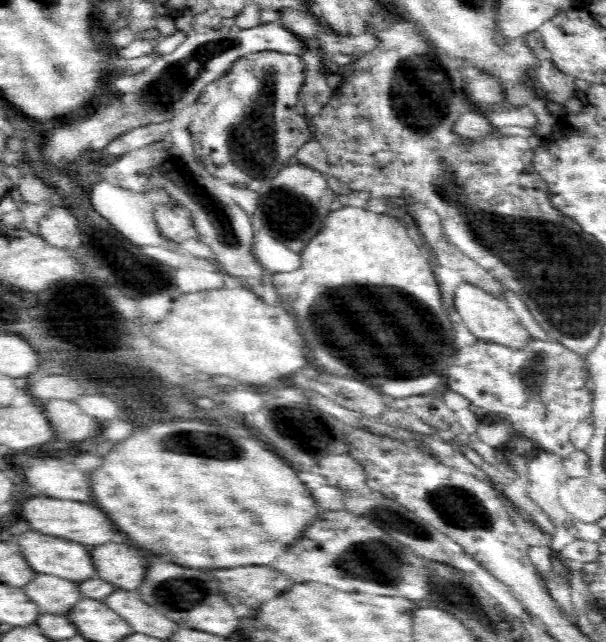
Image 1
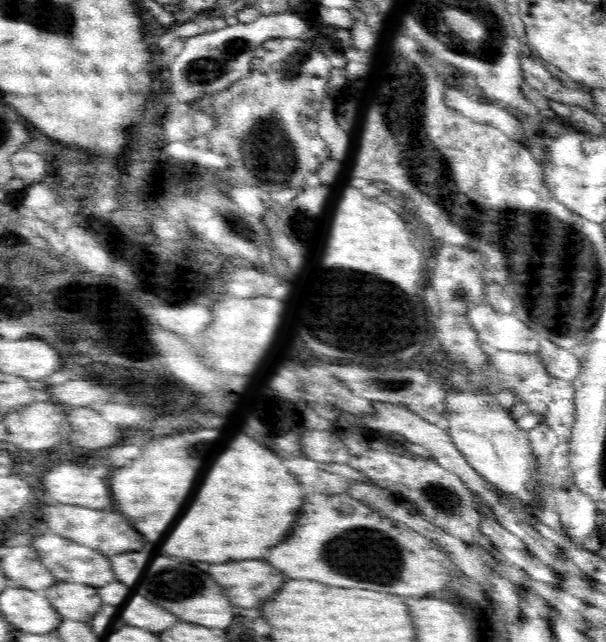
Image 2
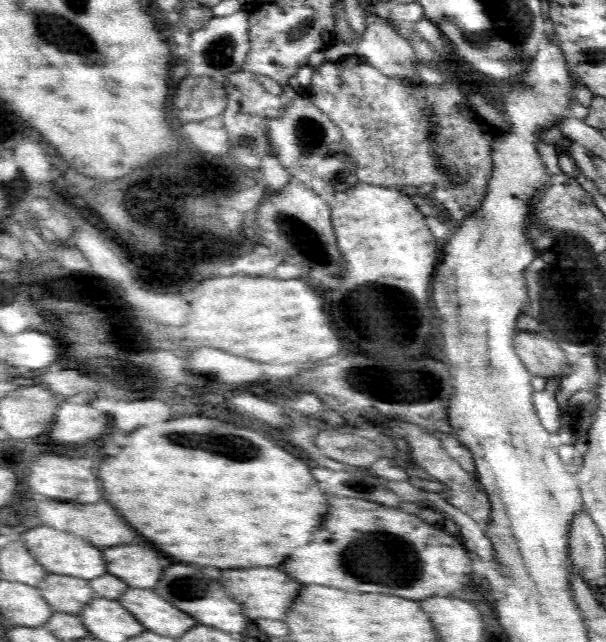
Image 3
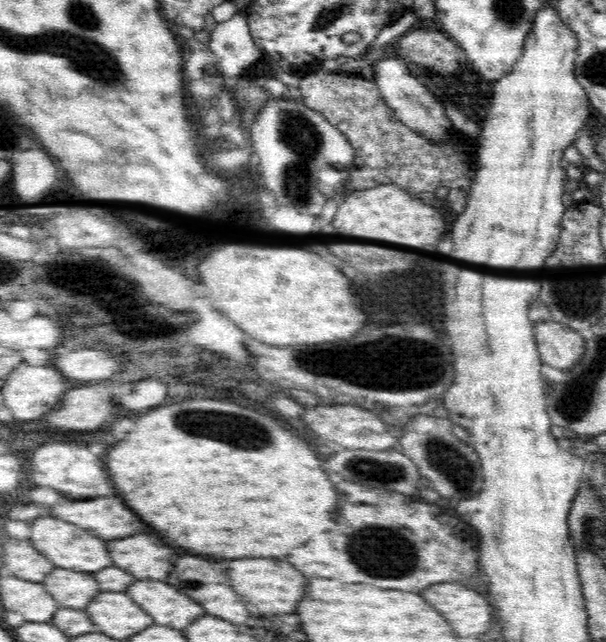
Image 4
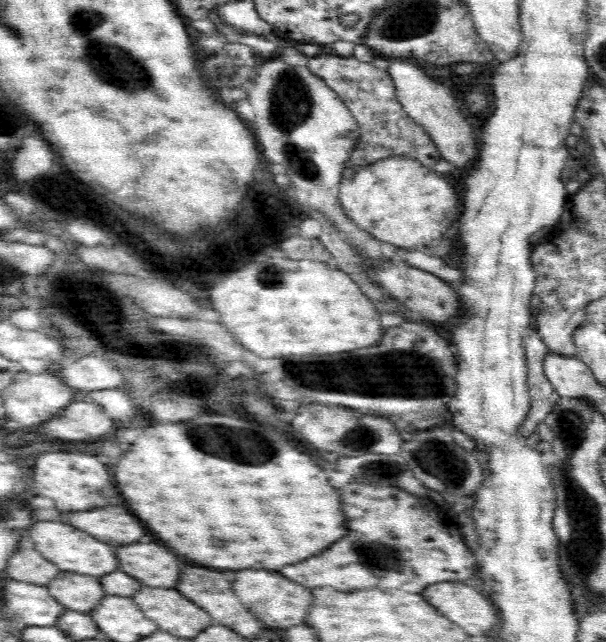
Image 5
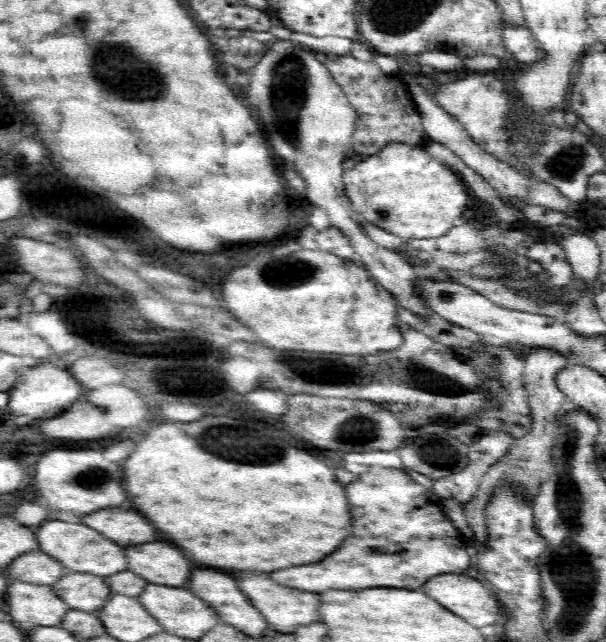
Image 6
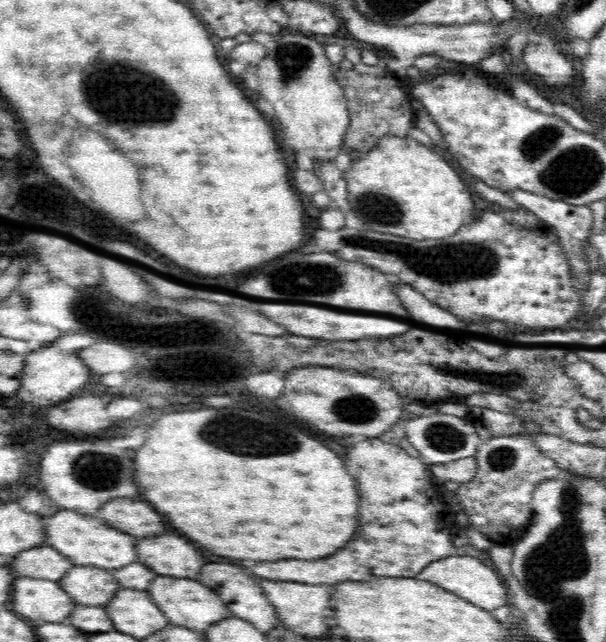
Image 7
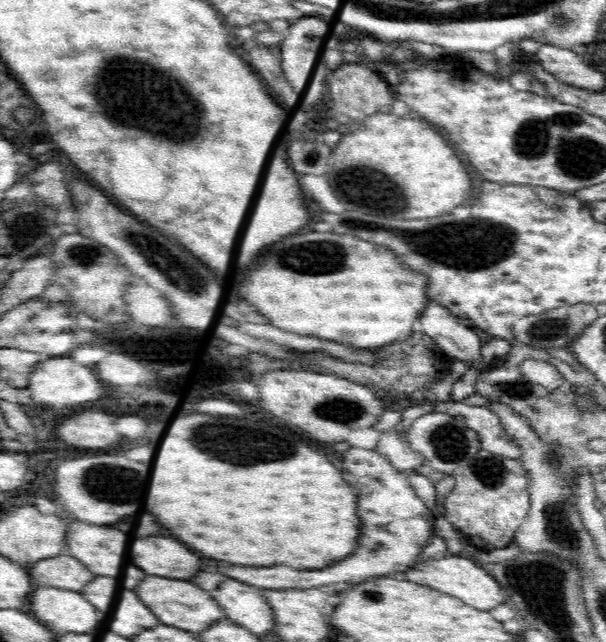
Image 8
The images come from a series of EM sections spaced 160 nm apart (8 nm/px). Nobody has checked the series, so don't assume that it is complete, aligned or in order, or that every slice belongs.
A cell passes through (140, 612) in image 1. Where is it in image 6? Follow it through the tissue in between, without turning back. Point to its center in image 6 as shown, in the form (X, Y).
(181, 613)

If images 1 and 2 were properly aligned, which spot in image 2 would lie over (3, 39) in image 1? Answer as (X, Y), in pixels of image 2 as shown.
(8, 41)

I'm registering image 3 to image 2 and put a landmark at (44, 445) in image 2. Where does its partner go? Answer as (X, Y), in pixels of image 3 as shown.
(30, 438)

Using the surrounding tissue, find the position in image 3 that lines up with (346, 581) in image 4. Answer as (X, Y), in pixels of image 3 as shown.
(345, 587)

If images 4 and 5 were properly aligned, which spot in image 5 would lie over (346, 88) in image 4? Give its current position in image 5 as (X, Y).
(348, 72)

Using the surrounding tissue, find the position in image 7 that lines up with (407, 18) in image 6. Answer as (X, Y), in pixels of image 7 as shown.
(406, 24)

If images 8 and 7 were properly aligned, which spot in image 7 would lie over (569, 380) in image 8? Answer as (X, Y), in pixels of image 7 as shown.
(576, 370)

